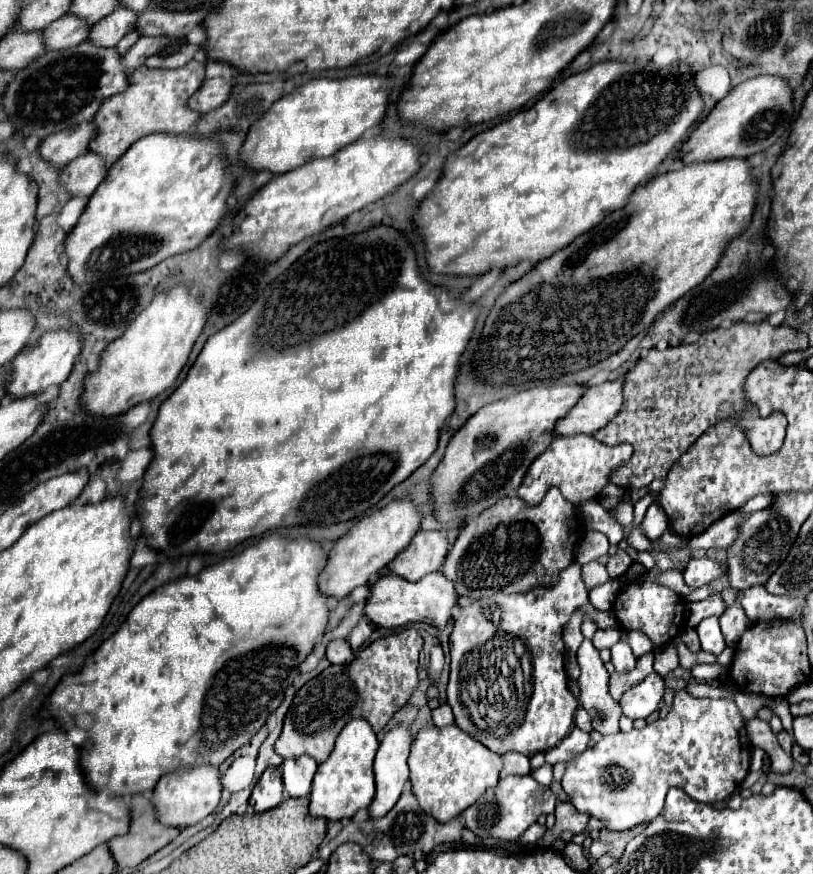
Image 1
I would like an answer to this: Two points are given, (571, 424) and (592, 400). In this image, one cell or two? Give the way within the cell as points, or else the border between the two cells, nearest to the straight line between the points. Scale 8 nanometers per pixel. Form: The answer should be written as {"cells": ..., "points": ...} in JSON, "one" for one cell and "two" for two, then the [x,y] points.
{"cells":"one","points":[[574,416],[587,412]]}

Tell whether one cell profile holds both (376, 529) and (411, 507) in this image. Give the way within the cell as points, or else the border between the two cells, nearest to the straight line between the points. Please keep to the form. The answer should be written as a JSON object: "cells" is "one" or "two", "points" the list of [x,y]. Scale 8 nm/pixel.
{"cells":"one","points":[[379,524]]}

